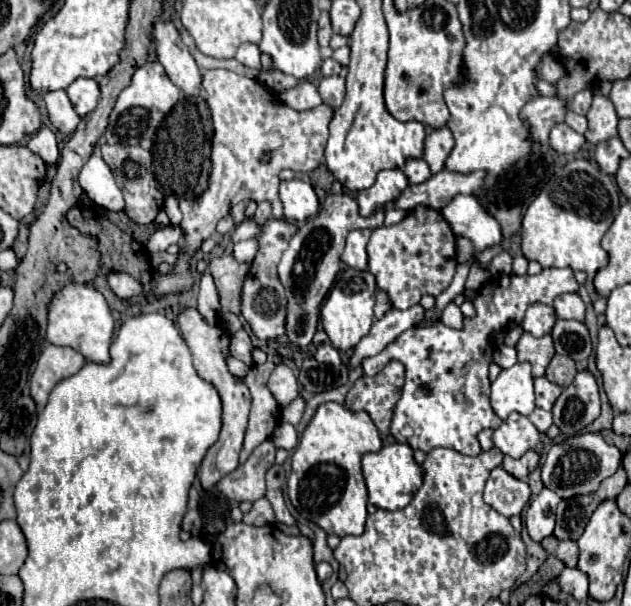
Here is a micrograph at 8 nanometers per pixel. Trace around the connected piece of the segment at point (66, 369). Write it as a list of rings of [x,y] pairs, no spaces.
[[[45,346],[43,354],[39,356],[37,368],[31,376],[31,398],[35,400],[37,408],[41,410],[47,404],[49,392],[55,388],[57,382],[77,374],[85,364],[85,358],[63,346]]]

